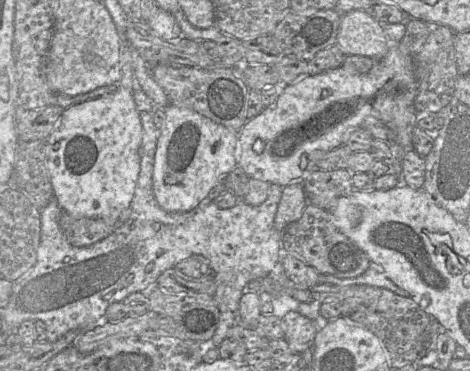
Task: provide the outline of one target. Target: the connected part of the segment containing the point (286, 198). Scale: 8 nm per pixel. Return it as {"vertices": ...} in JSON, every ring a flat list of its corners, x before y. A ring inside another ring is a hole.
{"vertices":[[292,184,283,187,276,211,274,226,282,233,291,223,297,221,308,204,303,185]]}

